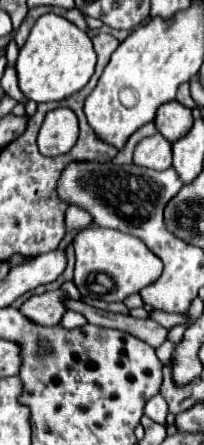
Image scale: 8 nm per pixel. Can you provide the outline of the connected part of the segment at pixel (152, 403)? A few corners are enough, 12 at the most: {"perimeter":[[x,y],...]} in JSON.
{"perimeter":[[161,395],[147,399],[145,415],[165,425],[167,401]]}

